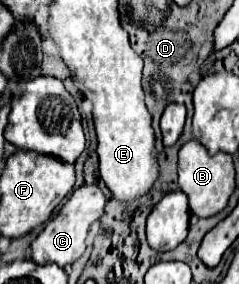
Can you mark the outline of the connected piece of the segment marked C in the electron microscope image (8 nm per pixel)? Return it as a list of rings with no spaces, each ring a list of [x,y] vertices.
[[[95,183],[79,187],[71,195],[71,199],[61,207],[59,215],[53,221],[49,221],[45,229],[37,235],[37,239],[31,243],[31,259],[39,265],[57,263],[59,267],[75,263],[85,253],[85,247],[87,247],[85,239],[87,239],[89,227],[93,221],[97,221],[103,215],[103,207],[105,207],[105,195]]]

